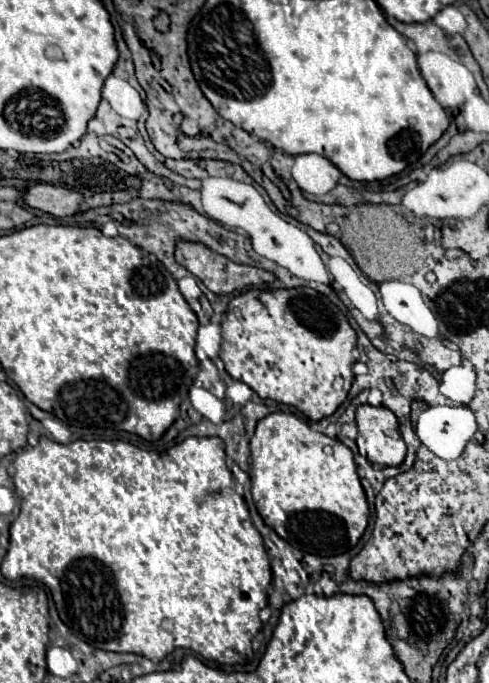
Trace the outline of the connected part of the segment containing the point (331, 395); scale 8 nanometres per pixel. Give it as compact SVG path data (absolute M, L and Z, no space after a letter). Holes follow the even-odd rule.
M309 287L287 291L287 317L273 317L259 299L257 289L249 289L229 301L221 323L221 353L227 373L247 383L261 399L273 399L297 407L311 421L319 421L337 411L345 401L353 379L353 345L357 335L347 317L321 293ZM343 379L343 389L333 389L333 381Z

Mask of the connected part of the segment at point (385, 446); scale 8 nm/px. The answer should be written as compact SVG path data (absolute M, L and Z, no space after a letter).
M369 403L359 405L356 409L356 425L358 435L356 444L359 453L366 457L371 463L379 465L389 465L389 467L399 467L405 459L405 441L401 439L397 417L387 409L387 407L373 407Z

